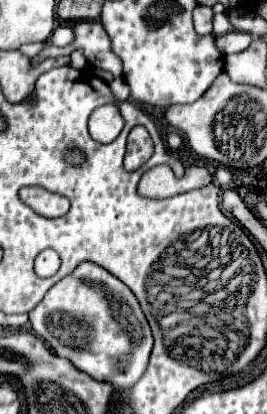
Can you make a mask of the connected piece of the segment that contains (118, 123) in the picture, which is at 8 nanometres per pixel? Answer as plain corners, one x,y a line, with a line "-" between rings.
115,102
96,108
89,117
89,134
97,142
113,142
123,127
124,120

